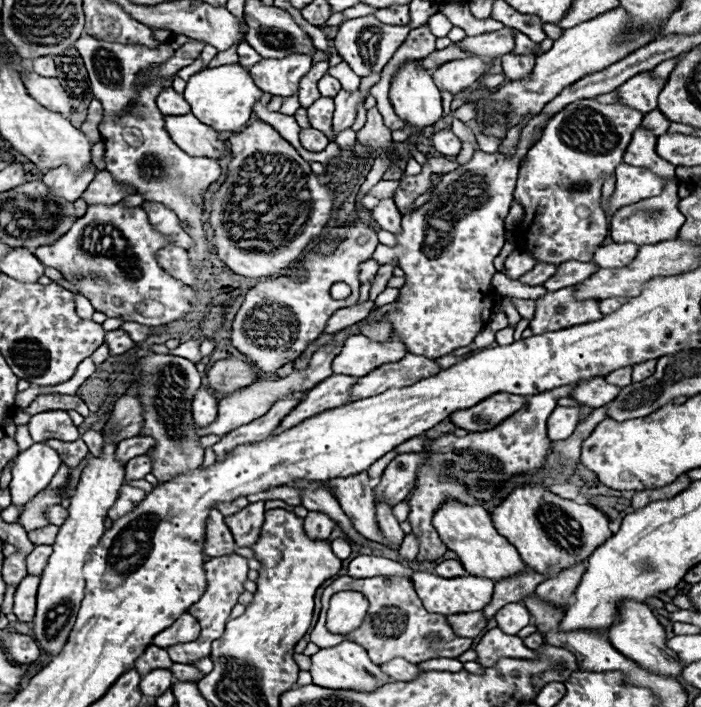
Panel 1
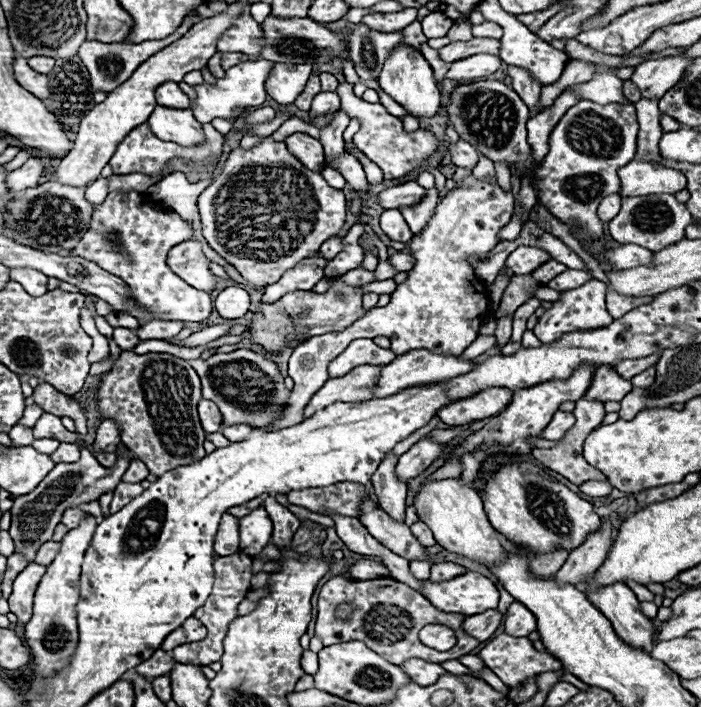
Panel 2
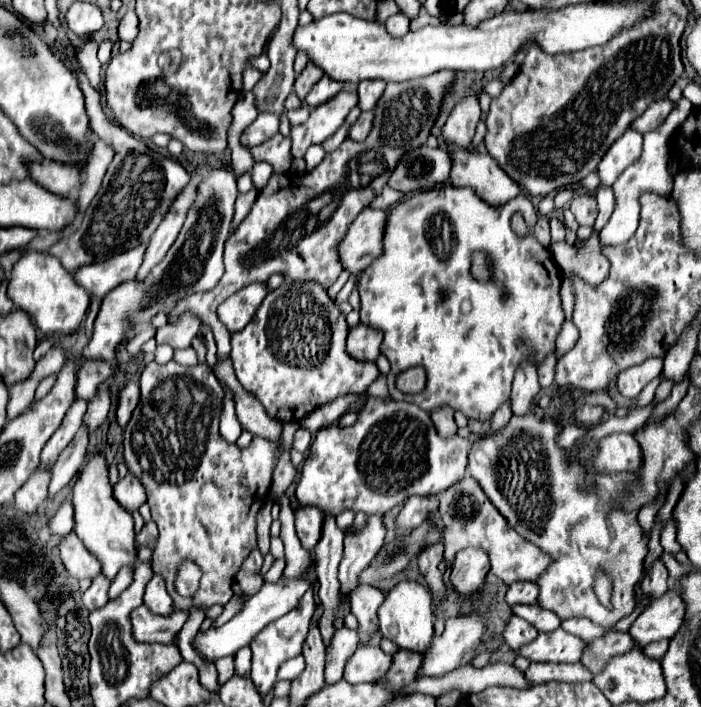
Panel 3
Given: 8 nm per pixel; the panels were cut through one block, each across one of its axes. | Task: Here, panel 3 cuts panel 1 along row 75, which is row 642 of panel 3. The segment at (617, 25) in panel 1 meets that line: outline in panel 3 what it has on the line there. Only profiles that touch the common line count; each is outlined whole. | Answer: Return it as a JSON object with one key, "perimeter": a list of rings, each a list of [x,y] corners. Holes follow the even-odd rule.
{"perimeter":[[[558,628],[554,632],[540,632],[532,644],[520,650],[520,654],[532,662],[580,662],[584,648],[588,648],[588,644],[582,638]]]}

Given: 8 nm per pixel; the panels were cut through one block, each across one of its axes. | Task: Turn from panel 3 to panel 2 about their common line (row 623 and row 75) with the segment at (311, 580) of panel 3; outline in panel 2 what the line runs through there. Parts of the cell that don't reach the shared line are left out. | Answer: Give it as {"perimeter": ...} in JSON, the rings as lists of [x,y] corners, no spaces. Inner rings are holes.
{"perimeter":[[[254,60],[254,62],[242,62],[238,66],[232,66],[226,70],[226,78],[218,78],[216,84],[200,84],[194,86],[198,98],[194,106],[194,116],[200,124],[208,124],[214,118],[234,118],[238,108],[250,108],[250,106],[260,106],[266,100],[266,90],[264,84],[274,68],[274,62],[270,60]]]}

